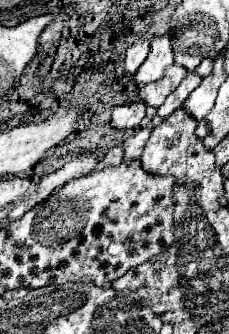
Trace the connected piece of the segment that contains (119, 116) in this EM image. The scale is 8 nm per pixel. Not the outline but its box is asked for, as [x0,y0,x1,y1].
[111,102,145,128]

